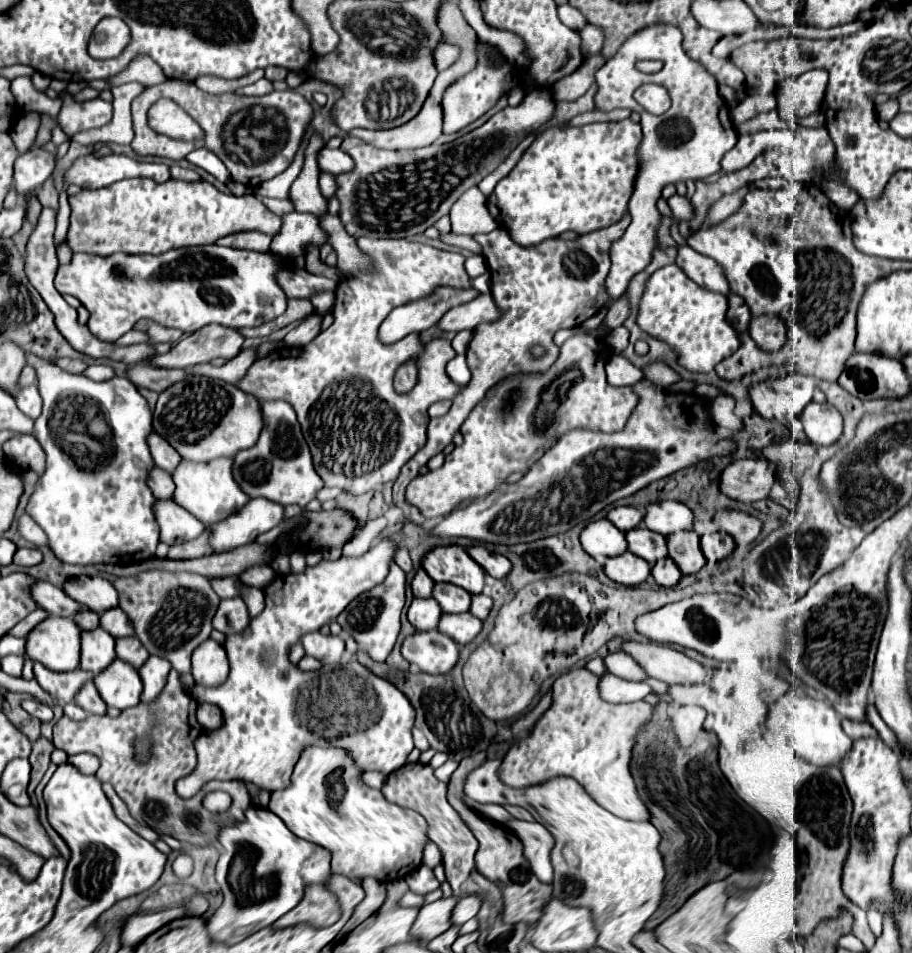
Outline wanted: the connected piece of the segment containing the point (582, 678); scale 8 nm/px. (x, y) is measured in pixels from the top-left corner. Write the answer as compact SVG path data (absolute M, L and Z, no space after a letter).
M571 669L565 675L555 679L555 699L553 705L547 709L547 713L535 723L533 731L525 739L517 739L509 751L505 753L501 765L499 765L499 781L503 781L509 787L529 787L535 783L543 783L551 777L565 775L573 777L587 795L597 801L603 809L611 811L617 817L633 819L633 821L649 821L649 811L643 805L643 801L637 795L633 777L629 773L629 759L631 749L635 745L637 731L651 719L653 705L645 701L635 703L607 703L597 693L597 681L599 677L589 673L587 669Z

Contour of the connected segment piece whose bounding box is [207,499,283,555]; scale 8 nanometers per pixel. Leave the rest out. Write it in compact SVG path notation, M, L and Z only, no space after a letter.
M251 499L243 509L219 521L209 529L209 545L213 555L253 543L261 533L283 521L283 507L269 499Z

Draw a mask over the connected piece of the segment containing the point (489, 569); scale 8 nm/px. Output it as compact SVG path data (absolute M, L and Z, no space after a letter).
M483 545L469 547L467 553L485 569L485 573L489 573L489 575L495 577L495 579L503 579L503 577L509 573L509 569L511 569L511 563L509 563L503 555L491 553L491 551L487 551Z

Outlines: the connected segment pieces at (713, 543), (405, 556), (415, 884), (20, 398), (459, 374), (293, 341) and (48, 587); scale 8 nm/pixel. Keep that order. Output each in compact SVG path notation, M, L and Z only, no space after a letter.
M709 533L701 537L701 551L707 561L721 561L735 549L733 539L727 533Z
M403 545L397 547L397 551L395 551L395 555L393 555L393 561L395 561L403 571L411 571L411 569L413 569L413 567L411 567L411 559L409 559L409 551L407 551Z
M421 865L413 873L409 873L409 877L405 877L405 881L407 881L409 889L413 893L419 893L419 895L427 895L427 893L439 889L439 881L435 879L433 871L429 867L425 867L425 865Z
M35 385L23 387L21 393L17 395L17 407L29 417L29 419L37 419L41 415L41 397Z
M455 355L449 363L447 363L447 375L449 379L453 379L457 385L467 385L469 383L469 367L465 363L465 355Z
M319 313L307 315L301 325L297 325L295 329L291 329L285 335L285 339L283 339L285 345L291 345L291 347L307 345L311 339L315 339L319 335L319 325L321 325L321 315Z
M35 581L29 593L37 607L47 611L49 615L75 617L75 613L81 609L77 601L71 601L71 597L67 597L59 587L51 585L49 581Z

